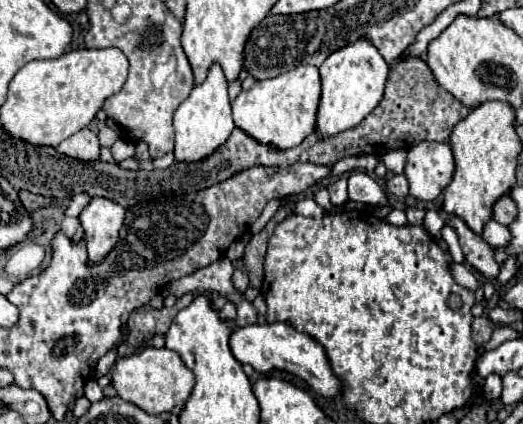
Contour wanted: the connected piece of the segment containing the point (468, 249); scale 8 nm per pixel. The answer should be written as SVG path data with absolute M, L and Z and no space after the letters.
M454 216L448 224L450 224L450 226L454 228L454 232L458 234L458 242L460 242L462 252L464 252L464 256L466 256L466 262L468 262L476 272L480 272L484 278L494 280L494 278L498 276L498 272L500 272L500 266L498 266L498 262L494 260L494 250L492 250L492 246L488 246L482 236L474 234L474 232L466 226L466 222L464 222L462 218Z

